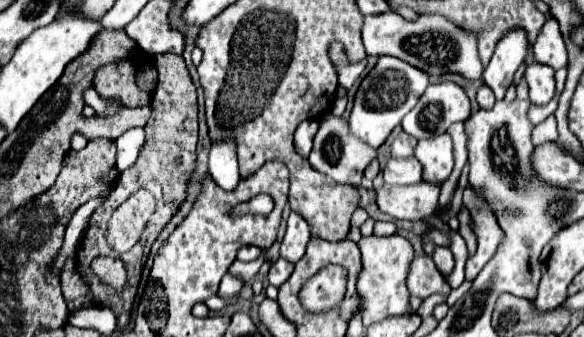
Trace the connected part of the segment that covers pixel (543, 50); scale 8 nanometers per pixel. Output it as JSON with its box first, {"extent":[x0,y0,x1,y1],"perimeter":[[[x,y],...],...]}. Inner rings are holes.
{"extent":[533,16,567,70],"perimeter":[[[551,16],[545,20],[543,28],[537,34],[537,40],[533,44],[535,60],[553,66],[555,70],[567,66],[567,46],[563,40],[563,34],[559,30],[559,22]]]}

